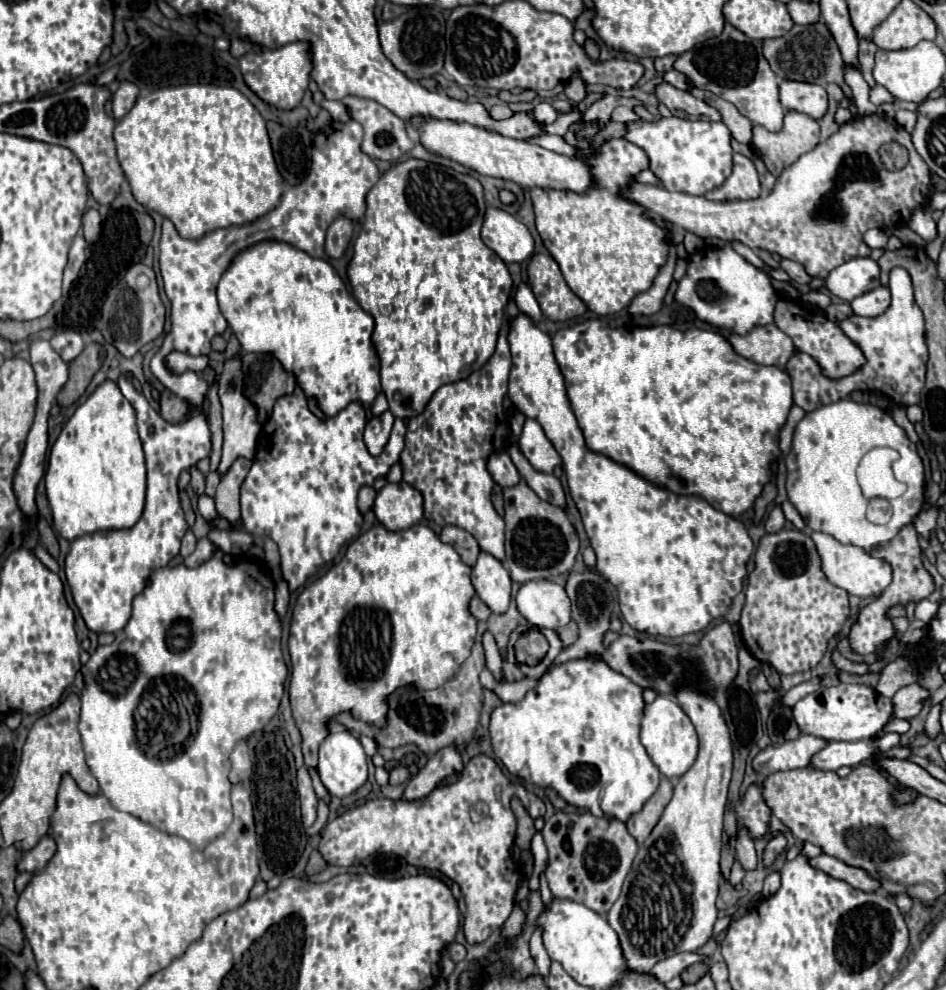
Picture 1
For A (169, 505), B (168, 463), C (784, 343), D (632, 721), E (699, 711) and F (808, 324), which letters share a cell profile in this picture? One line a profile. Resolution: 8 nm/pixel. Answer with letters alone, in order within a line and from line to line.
A B
C
D
E
F

